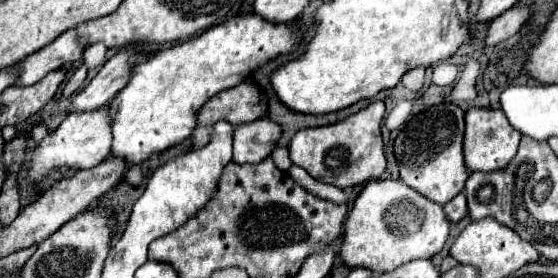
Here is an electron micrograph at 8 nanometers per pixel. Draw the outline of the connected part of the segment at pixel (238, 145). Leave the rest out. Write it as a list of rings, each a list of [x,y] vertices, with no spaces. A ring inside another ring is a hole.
[[[259,118],[235,126],[233,132],[233,162],[257,164],[265,160],[281,136],[281,126],[269,118]]]

